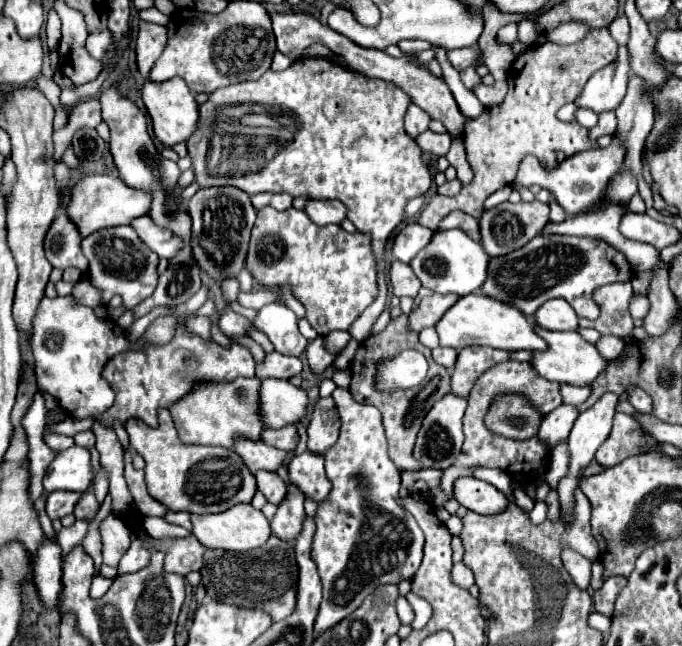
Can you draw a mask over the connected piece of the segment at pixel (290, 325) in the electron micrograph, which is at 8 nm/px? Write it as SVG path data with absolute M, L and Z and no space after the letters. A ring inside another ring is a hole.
M268 304L258 312L254 322L258 330L268 334L274 350L286 356L300 356L308 340L298 332L296 314L284 304Z

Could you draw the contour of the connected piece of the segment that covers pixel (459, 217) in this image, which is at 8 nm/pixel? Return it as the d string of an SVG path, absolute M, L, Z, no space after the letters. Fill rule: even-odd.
M460 210L450 212L448 216L444 216L444 220L438 224L438 228L444 228L444 230L448 230L448 228L460 228L460 230L468 232L468 236L472 236L476 242L480 242L478 220L472 218L472 216L468 216L466 212L460 212Z

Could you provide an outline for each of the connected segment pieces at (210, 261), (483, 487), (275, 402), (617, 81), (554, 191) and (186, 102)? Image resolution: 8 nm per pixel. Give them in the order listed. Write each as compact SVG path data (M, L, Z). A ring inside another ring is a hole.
M232 186L200 188L192 196L188 212L192 218L190 248L192 256L196 256L196 262L200 264L200 270L206 272L216 282L224 282L226 278L236 278L244 266L250 230L256 220L256 210L252 208L248 194ZM204 208L206 208L206 220L204 220Z
M458 478L454 484L454 498L468 510L484 516L500 514L510 504L504 492L496 492L496 488L478 478Z
M262 380L260 390L260 414L268 428L284 428L284 424L296 424L304 420L310 408L310 398L304 388L292 386L288 380Z
M620 46L616 60L590 76L576 104L580 108L590 108L596 114L604 110L616 110L626 94L628 76L630 76L630 54L626 46Z
M614 134L610 146L590 148L590 150L572 154L554 168L544 168L538 162L538 158L526 156L518 168L516 184L526 188L530 188L532 184L538 184L540 188L550 190L550 194L566 210L566 214L576 216L576 214L588 212L588 208L602 198L602 192L608 186L610 178L620 170L620 160L624 160L624 140L616 140L616 134Z
M172 78L162 84L146 80L146 84L142 88L142 98L148 108L148 114L154 120L154 134L164 146L174 146L178 142L186 142L190 138L190 134L198 128L198 118L200 118L198 104L196 104L192 92L188 90L188 86L184 84L184 80Z

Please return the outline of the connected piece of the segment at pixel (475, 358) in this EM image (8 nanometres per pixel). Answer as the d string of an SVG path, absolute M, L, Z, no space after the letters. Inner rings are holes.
M464 348L458 354L454 372L452 372L452 392L464 400L468 400L468 392L476 384L476 380L494 364L510 360L508 352L500 352L496 348Z

